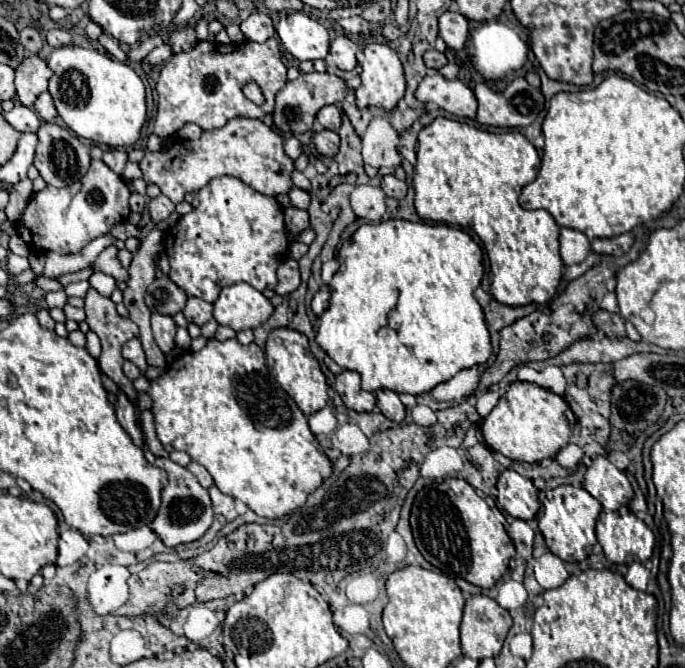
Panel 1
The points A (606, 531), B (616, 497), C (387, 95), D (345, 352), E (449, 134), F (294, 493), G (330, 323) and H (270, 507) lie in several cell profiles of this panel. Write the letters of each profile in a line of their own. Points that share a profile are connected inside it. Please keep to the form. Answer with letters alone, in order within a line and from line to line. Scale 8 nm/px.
A
B
C
D G
E
F H

